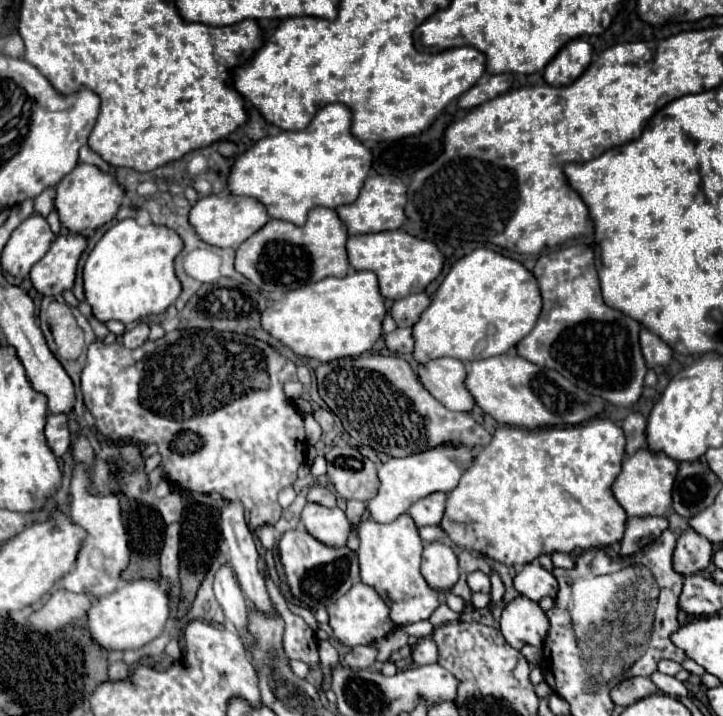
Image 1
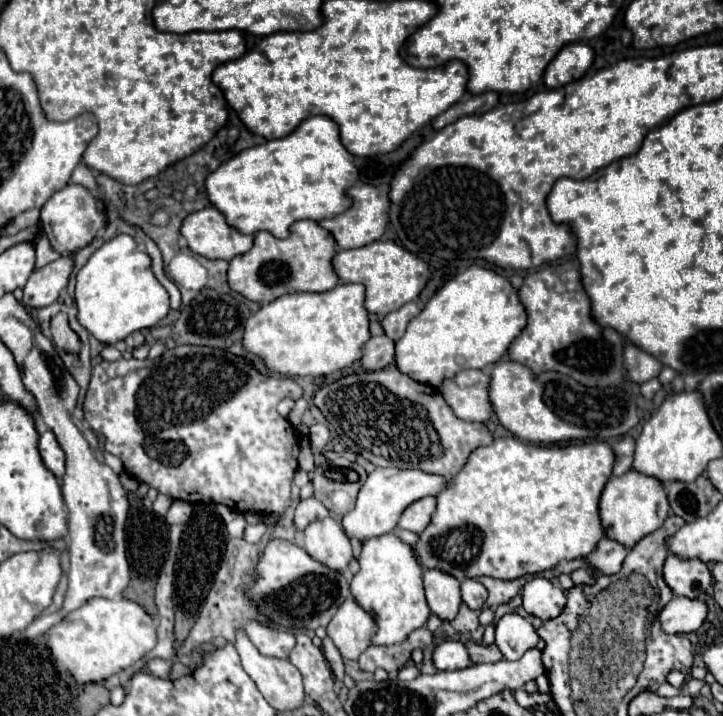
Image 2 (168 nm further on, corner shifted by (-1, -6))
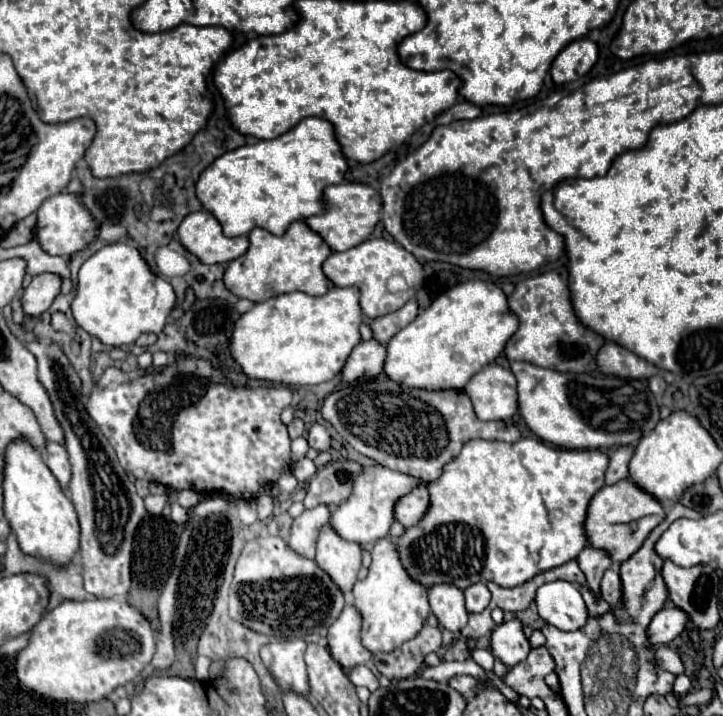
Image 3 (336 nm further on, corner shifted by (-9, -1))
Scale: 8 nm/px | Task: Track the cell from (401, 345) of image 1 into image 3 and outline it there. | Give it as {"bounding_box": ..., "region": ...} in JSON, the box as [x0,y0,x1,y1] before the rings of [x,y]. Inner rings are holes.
{"bounding_box":[342,339,384,383],"region":[[[374,339],[358,343],[342,367],[342,381],[356,383],[360,379],[376,379],[382,373],[384,357],[384,345],[374,343]]]}

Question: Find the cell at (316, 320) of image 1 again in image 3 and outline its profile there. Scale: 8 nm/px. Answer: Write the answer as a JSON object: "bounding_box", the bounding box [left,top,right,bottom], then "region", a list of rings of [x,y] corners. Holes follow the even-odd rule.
{"bounding_box":[228,287,362,387],"region":[[[330,287],[320,297],[296,291],[256,303],[234,323],[228,341],[230,355],[250,379],[284,387],[330,381],[360,343],[358,327],[362,323],[362,309],[358,297],[356,287]]]}

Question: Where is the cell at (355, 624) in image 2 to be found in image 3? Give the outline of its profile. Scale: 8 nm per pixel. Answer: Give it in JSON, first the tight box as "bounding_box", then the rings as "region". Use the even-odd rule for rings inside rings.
{"bounding_box":[328,605,372,669],"region":[[[346,605],[342,615],[328,629],[328,649],[330,655],[344,667],[352,669],[354,665],[368,663],[372,659],[370,651],[366,651],[360,643],[360,615],[356,607]]]}

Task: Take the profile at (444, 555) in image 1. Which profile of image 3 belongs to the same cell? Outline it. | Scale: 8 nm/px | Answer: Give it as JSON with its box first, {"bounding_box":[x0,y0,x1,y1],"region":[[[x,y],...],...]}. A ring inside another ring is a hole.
{"bounding_box":[428,585,468,633],"region":[[[438,585],[428,589],[428,601],[432,613],[436,615],[438,623],[456,633],[462,631],[468,623],[468,611],[464,607],[464,593],[454,585]]]}

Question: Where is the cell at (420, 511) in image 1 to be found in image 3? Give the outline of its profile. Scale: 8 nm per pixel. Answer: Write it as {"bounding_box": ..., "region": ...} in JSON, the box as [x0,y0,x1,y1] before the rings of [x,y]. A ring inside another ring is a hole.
{"bounding_box":[394,485,430,527],"region":[[[418,485],[410,493],[402,495],[396,501],[394,519],[398,523],[402,523],[404,527],[412,527],[414,523],[418,523],[418,519],[422,519],[422,515],[426,513],[428,505],[430,505],[428,489],[426,489],[426,485]]]}

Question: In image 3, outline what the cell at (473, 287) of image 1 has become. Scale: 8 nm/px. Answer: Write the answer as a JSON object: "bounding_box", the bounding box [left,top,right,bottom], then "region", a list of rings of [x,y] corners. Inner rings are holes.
{"bounding_box":[384,281,518,391],"region":[[[466,281],[444,295],[440,295],[428,309],[420,311],[418,317],[398,331],[386,343],[386,359],[384,359],[384,373],[388,379],[416,389],[438,391],[438,389],[462,389],[474,373],[478,373],[484,365],[494,363],[496,357],[502,353],[502,347],[514,335],[514,327],[518,327],[518,319],[510,315],[506,307],[506,295],[500,287],[486,283],[486,281]]]}

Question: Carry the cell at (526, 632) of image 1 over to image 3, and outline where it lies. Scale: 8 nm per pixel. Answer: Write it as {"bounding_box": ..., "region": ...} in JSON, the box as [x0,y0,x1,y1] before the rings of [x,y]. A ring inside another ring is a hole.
{"bounding_box":[490,619,530,669],"region":[[[518,619],[504,621],[490,635],[490,653],[500,659],[508,669],[524,661],[530,653],[530,643],[522,633]]]}

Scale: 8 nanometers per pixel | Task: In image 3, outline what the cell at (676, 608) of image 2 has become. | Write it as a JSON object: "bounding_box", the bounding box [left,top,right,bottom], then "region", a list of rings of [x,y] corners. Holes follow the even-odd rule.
{"bounding_box":[646,603,686,645],"region":[[[668,603],[668,609],[664,607],[652,617],[652,623],[646,629],[648,641],[652,645],[668,645],[674,637],[678,637],[684,631],[686,623],[686,613],[678,611],[678,607]]]}

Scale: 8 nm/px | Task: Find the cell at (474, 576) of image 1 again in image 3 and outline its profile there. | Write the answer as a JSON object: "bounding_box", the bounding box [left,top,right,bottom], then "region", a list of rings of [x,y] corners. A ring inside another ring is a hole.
{"bounding_box":[464,583,490,613],"region":[[[476,583],[476,585],[470,585],[468,589],[464,589],[464,597],[466,597],[466,609],[470,613],[480,613],[490,603],[490,591],[484,583]]]}

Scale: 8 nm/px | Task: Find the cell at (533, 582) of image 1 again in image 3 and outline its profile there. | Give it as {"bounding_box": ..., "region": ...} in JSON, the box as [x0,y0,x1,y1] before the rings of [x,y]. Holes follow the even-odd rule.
{"bounding_box":[536,581,588,631],"region":[[[570,581],[544,583],[536,593],[536,607],[540,617],[560,631],[582,629],[588,621],[580,589]]]}

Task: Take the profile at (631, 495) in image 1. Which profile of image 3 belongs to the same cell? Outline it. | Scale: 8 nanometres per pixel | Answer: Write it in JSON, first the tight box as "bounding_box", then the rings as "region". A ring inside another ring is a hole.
{"bounding_box":[584,479,664,563],"region":[[[622,479],[616,485],[602,487],[592,497],[592,501],[588,505],[588,511],[586,511],[584,533],[588,537],[590,547],[606,551],[614,563],[624,563],[626,559],[630,559],[642,547],[648,533],[658,523],[662,523],[662,519],[664,519],[662,505],[654,497],[650,497],[642,489],[638,489],[630,479]],[[646,515],[652,515],[652,523],[630,523],[630,521],[636,521],[636,519],[646,517]]]}

